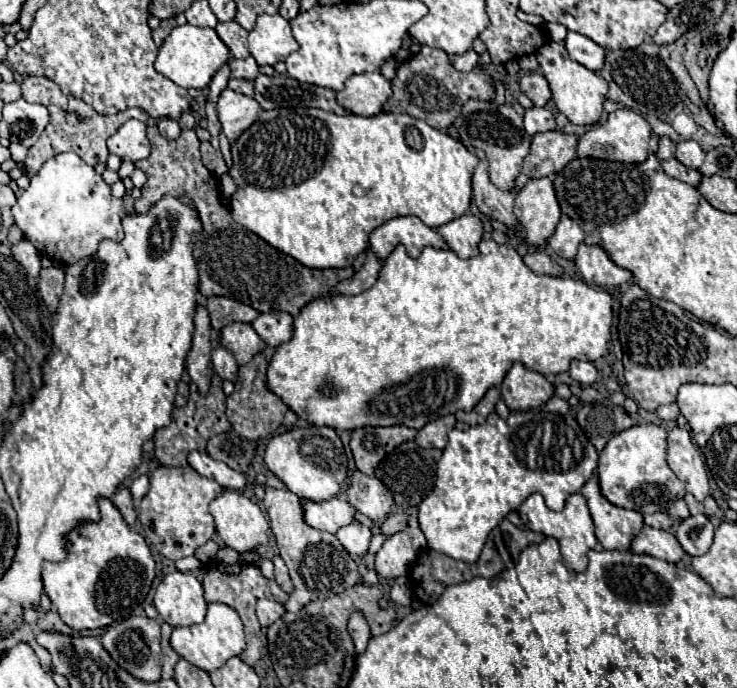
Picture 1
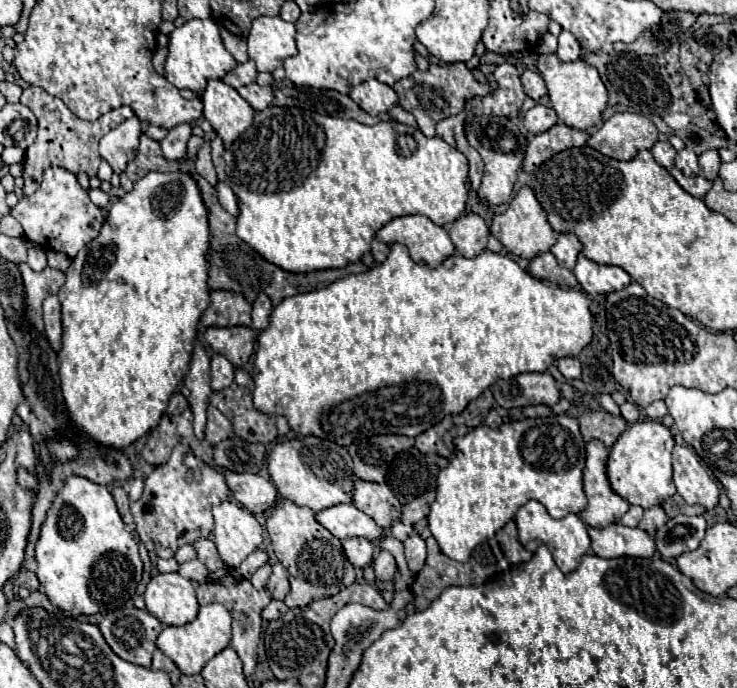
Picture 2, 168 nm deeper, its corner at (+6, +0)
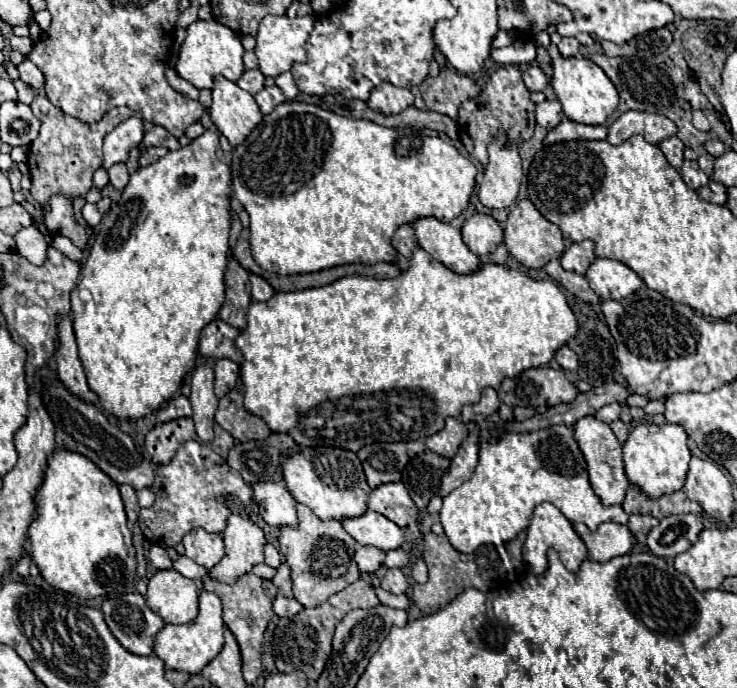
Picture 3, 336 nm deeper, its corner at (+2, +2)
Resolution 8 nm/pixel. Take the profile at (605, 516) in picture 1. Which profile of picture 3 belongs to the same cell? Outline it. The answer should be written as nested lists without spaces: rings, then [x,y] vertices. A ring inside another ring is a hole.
[[[595,415],[589,417],[581,417],[579,421],[575,421],[571,425],[575,441],[587,461],[587,471],[589,471],[589,479],[591,485],[595,489],[595,493],[601,497],[601,501],[605,505],[621,505],[623,497],[625,497],[625,489],[627,489],[627,475],[623,469],[623,455],[621,455],[621,445],[617,441],[617,437],[613,435],[611,427],[603,421],[599,421]]]

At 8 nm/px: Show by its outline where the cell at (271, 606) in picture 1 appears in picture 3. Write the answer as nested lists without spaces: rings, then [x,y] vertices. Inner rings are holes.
[[[277,595],[277,599],[273,601],[273,611],[279,617],[293,617],[303,609],[303,605],[297,599],[287,599],[283,595]]]

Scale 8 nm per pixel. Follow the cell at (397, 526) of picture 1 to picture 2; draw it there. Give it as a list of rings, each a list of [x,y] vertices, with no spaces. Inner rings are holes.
[[[429,491],[429,493],[419,495],[419,497],[413,499],[411,503],[403,505],[401,521],[403,521],[405,525],[415,525],[415,523],[419,523],[421,519],[425,519],[427,513],[429,513],[429,505],[433,503],[433,499],[435,499],[435,491]]]

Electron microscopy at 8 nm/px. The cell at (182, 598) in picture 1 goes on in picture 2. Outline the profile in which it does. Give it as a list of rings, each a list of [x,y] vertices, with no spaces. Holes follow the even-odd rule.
[[[179,573],[155,575],[143,597],[147,611],[163,625],[187,625],[199,611],[193,583]]]

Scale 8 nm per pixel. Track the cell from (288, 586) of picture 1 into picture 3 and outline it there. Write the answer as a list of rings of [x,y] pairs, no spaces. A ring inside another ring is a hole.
[[[281,563],[279,569],[277,569],[277,575],[273,577],[273,585],[279,589],[279,593],[283,597],[293,597],[293,591],[291,591],[291,569],[287,563]]]

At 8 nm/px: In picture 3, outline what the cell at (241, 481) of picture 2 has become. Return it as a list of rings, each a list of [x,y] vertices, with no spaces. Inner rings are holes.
[[[265,481],[253,485],[253,495],[259,505],[259,511],[271,527],[295,527],[297,521],[297,511],[295,511],[295,499],[289,493],[287,487],[281,483]]]

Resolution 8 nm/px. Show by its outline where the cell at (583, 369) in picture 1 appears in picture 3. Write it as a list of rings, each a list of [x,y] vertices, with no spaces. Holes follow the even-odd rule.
[[[563,345],[563,347],[557,349],[555,359],[557,359],[557,363],[559,363],[563,369],[569,369],[569,371],[575,371],[577,365],[579,365],[579,363],[577,363],[577,355],[575,355],[567,345]]]

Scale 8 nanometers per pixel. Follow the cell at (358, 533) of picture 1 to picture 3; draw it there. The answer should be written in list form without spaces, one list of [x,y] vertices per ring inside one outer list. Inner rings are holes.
[[[359,547],[355,553],[355,561],[361,573],[375,573],[385,561],[385,551],[377,547]]]

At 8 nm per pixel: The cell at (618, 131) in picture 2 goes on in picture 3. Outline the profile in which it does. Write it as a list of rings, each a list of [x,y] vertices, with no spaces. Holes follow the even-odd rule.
[[[627,111],[609,127],[607,141],[613,145],[621,145],[625,139],[633,135],[643,135],[647,143],[657,145],[675,133],[675,123],[663,115],[647,111]]]

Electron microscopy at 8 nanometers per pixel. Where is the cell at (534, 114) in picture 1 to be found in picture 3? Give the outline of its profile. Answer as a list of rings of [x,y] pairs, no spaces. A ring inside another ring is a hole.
[[[543,101],[537,105],[537,123],[543,125],[545,129],[553,129],[561,123],[563,119],[563,109],[561,103],[555,101]]]

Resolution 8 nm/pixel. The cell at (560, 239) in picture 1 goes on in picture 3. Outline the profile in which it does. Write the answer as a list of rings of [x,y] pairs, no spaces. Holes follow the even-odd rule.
[[[581,241],[581,243],[571,243],[565,253],[561,255],[561,265],[565,271],[573,271],[579,275],[585,275],[587,267],[595,259],[595,245],[593,241]]]

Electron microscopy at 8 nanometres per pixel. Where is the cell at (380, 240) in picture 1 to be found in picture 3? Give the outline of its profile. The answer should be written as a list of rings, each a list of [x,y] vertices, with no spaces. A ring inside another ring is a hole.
[[[433,217],[417,219],[413,223],[417,233],[419,247],[423,247],[433,259],[449,267],[459,275],[475,273],[481,265],[481,259],[469,251],[469,247],[461,239],[461,231],[451,227],[449,223],[441,223]]]

